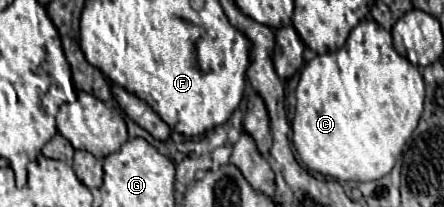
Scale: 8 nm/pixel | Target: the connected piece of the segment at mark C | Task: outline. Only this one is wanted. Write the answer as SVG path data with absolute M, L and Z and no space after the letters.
M361 20L341 50L315 56L303 66L291 122L293 147L305 167L323 176L355 182L379 180L391 172L405 142L413 134L423 112L423 98L423 76L417 66L395 52L391 32L375 24L375 20Z

